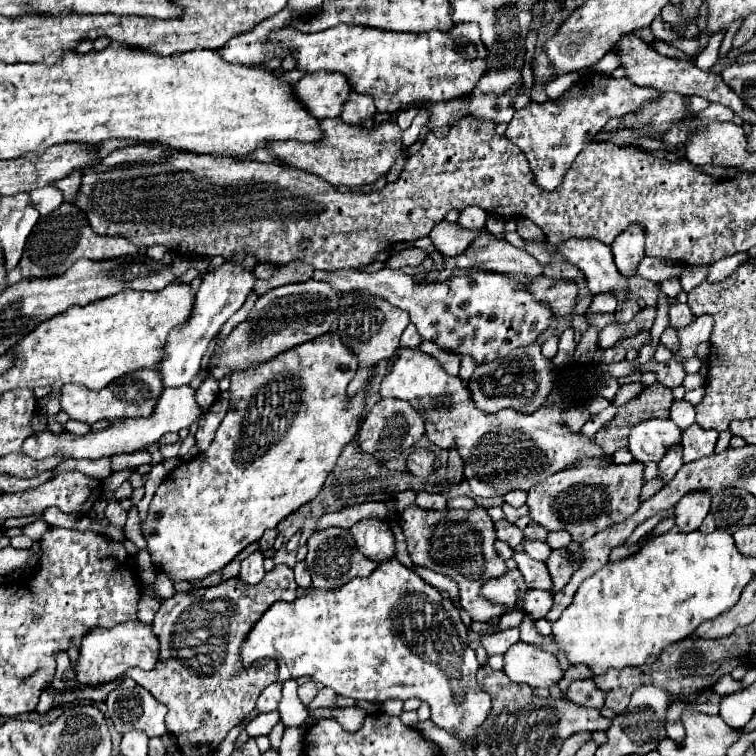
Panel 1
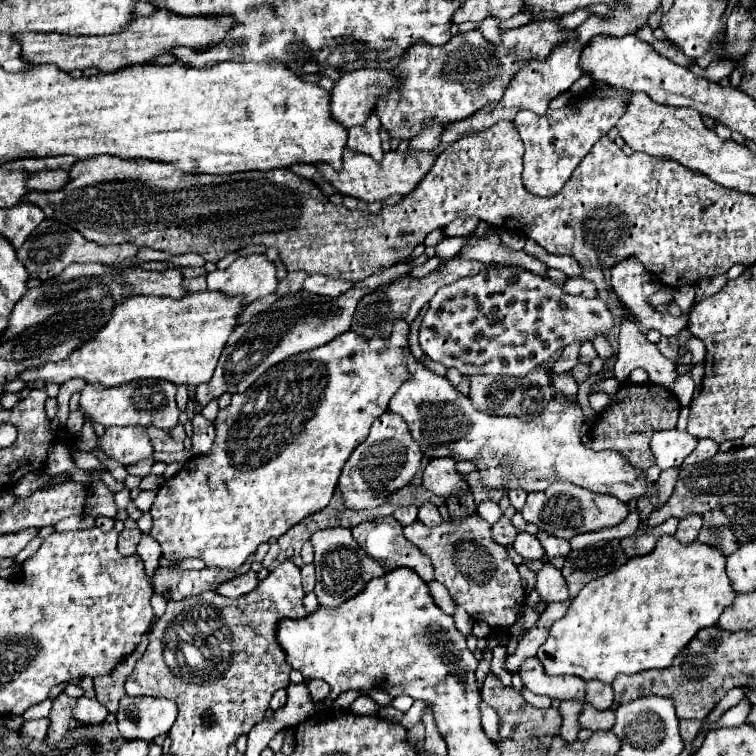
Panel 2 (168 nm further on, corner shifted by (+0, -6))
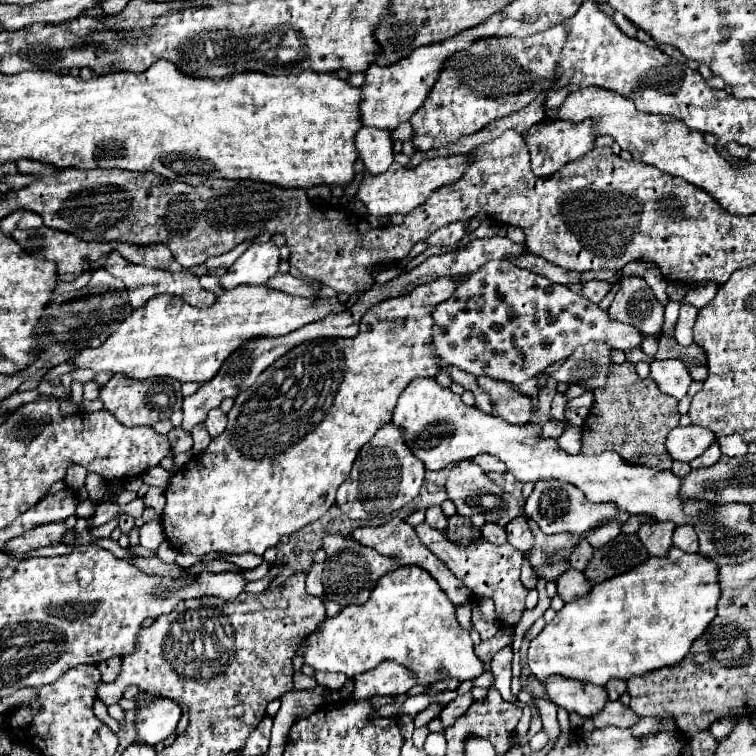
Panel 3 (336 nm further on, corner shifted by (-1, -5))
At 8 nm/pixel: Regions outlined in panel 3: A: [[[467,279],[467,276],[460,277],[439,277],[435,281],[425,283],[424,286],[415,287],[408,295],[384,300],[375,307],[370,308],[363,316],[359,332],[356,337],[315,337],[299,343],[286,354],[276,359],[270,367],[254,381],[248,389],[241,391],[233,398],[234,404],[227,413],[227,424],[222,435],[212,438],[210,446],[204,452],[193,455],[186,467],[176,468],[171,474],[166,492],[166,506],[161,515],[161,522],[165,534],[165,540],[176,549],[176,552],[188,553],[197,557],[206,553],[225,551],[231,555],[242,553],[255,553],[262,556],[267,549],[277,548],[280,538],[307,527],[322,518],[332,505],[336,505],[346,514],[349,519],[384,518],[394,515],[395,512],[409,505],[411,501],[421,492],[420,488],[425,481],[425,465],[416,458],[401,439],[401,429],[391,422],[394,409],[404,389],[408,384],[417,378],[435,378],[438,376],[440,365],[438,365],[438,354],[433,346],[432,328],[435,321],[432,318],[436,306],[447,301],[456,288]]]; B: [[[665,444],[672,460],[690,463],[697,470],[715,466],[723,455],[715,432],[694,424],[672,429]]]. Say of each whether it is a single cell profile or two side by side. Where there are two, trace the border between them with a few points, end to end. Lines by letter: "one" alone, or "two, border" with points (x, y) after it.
A: two, border (390, 422), (386, 422), (357, 452), (349, 475), (336, 489), (335, 503)
B: two, border (716, 442), (702, 453), (689, 462)

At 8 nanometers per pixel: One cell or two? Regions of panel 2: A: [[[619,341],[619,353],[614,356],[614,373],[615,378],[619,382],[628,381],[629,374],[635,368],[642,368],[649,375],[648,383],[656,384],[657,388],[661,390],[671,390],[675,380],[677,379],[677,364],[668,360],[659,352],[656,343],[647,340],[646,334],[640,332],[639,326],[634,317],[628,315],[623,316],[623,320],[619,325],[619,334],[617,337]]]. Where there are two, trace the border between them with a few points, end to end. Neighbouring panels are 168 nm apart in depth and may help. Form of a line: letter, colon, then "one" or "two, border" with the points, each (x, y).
A: one

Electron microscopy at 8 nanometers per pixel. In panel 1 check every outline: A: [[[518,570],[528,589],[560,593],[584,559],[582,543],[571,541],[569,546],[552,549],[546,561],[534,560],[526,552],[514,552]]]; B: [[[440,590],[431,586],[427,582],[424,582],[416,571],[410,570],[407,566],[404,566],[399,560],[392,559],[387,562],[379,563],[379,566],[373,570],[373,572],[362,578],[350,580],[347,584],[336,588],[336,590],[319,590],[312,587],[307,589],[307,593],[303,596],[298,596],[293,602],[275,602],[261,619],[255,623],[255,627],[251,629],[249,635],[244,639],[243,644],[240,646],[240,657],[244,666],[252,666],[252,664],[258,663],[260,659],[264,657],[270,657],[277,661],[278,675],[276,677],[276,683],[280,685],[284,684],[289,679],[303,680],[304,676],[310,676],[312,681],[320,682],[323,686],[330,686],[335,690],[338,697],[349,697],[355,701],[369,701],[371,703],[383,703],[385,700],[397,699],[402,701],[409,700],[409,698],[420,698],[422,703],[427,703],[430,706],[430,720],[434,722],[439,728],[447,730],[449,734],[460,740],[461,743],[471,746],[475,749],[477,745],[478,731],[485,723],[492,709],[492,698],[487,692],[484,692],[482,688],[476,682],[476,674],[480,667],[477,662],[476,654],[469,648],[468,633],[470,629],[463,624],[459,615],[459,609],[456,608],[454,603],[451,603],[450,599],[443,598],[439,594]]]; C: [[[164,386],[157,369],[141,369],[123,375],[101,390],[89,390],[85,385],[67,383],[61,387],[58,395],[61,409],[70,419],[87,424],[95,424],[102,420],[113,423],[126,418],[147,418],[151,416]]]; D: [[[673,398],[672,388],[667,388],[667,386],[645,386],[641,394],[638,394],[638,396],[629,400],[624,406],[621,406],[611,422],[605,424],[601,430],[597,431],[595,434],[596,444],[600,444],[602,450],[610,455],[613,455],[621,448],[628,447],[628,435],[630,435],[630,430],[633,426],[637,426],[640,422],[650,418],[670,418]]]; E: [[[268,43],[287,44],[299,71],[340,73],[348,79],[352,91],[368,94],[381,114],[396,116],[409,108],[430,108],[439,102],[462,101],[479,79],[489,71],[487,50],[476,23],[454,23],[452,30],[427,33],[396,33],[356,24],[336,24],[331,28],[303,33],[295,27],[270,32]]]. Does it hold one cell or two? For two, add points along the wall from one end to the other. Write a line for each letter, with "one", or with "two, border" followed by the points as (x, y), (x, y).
A: two, border (546, 561), (546, 568), (552, 581), (552, 592)
B: one
C: one
D: one
E: one

